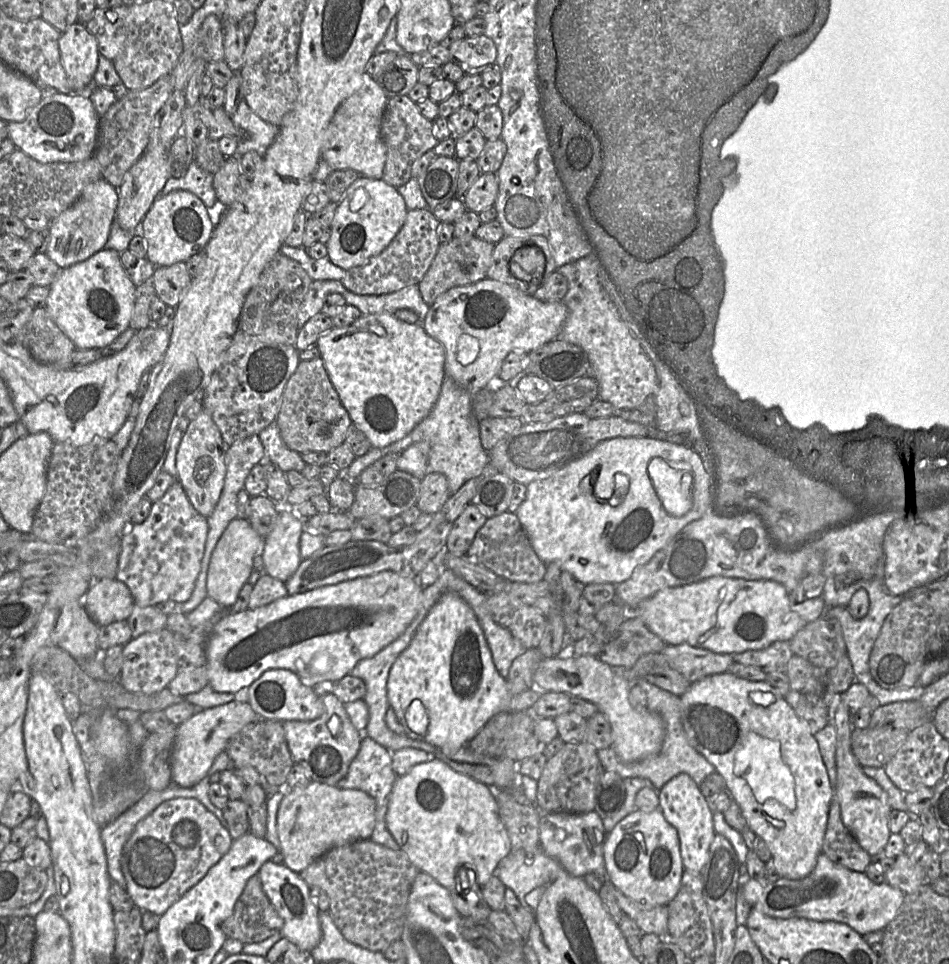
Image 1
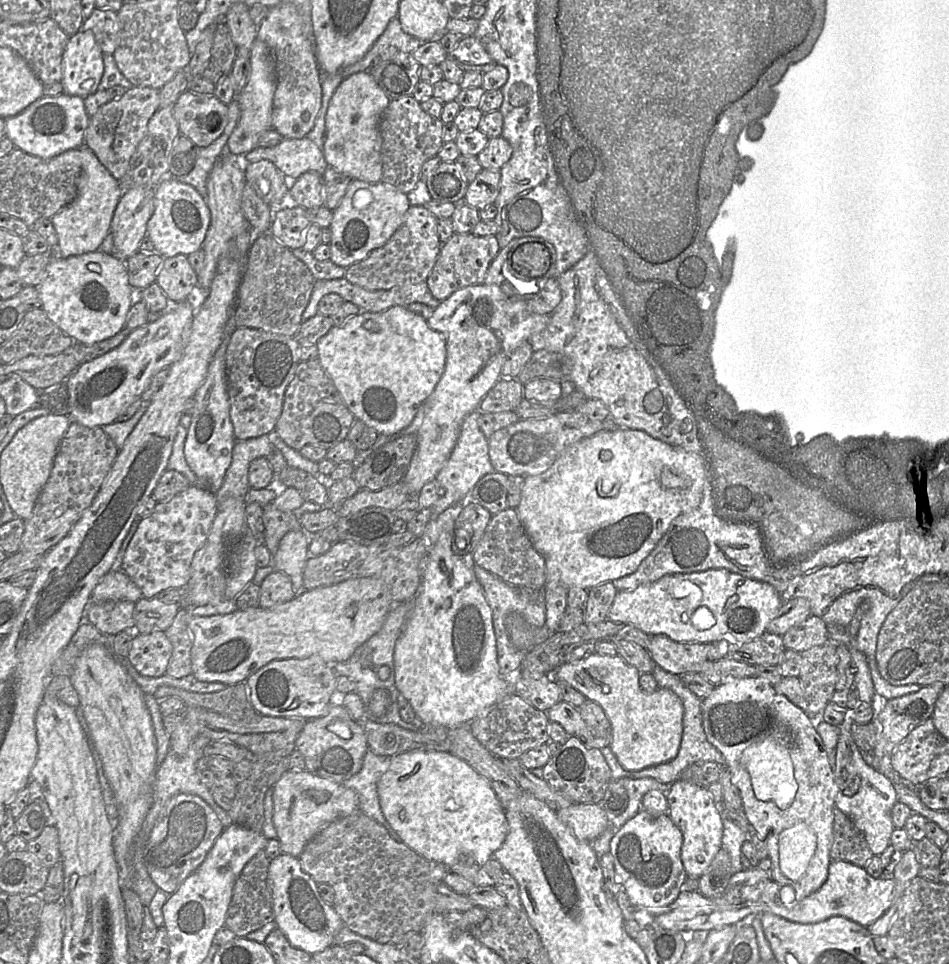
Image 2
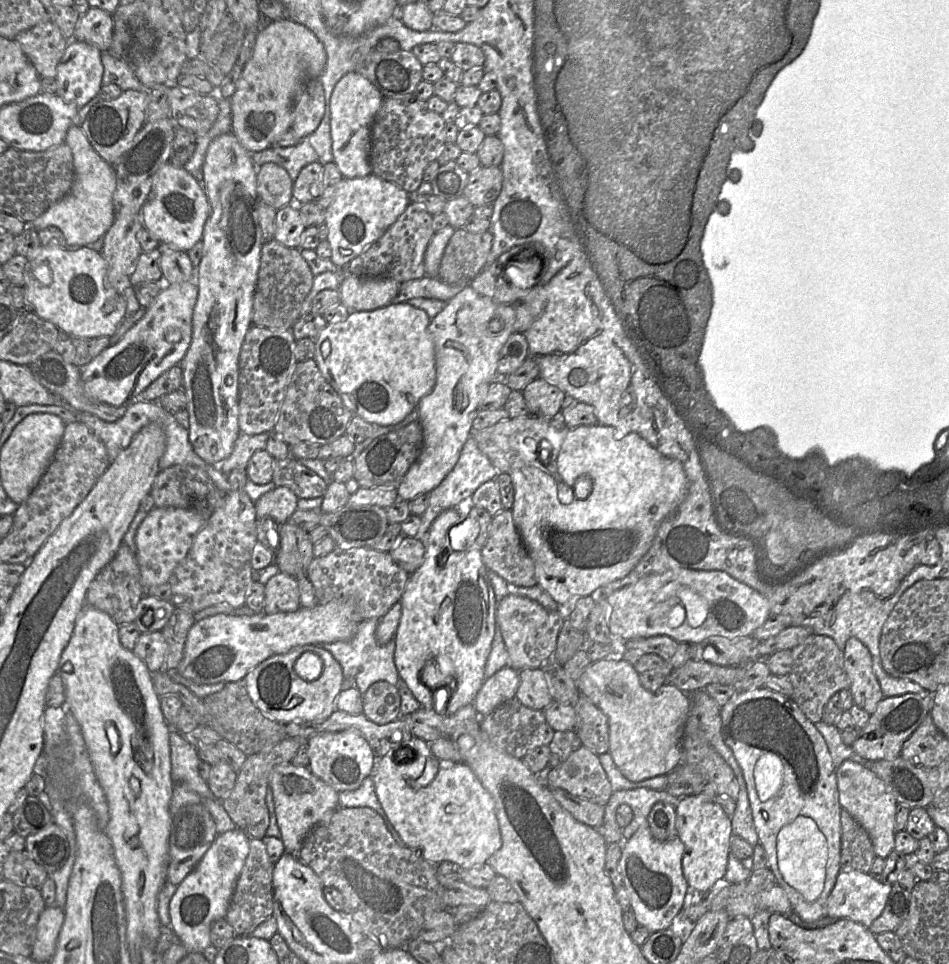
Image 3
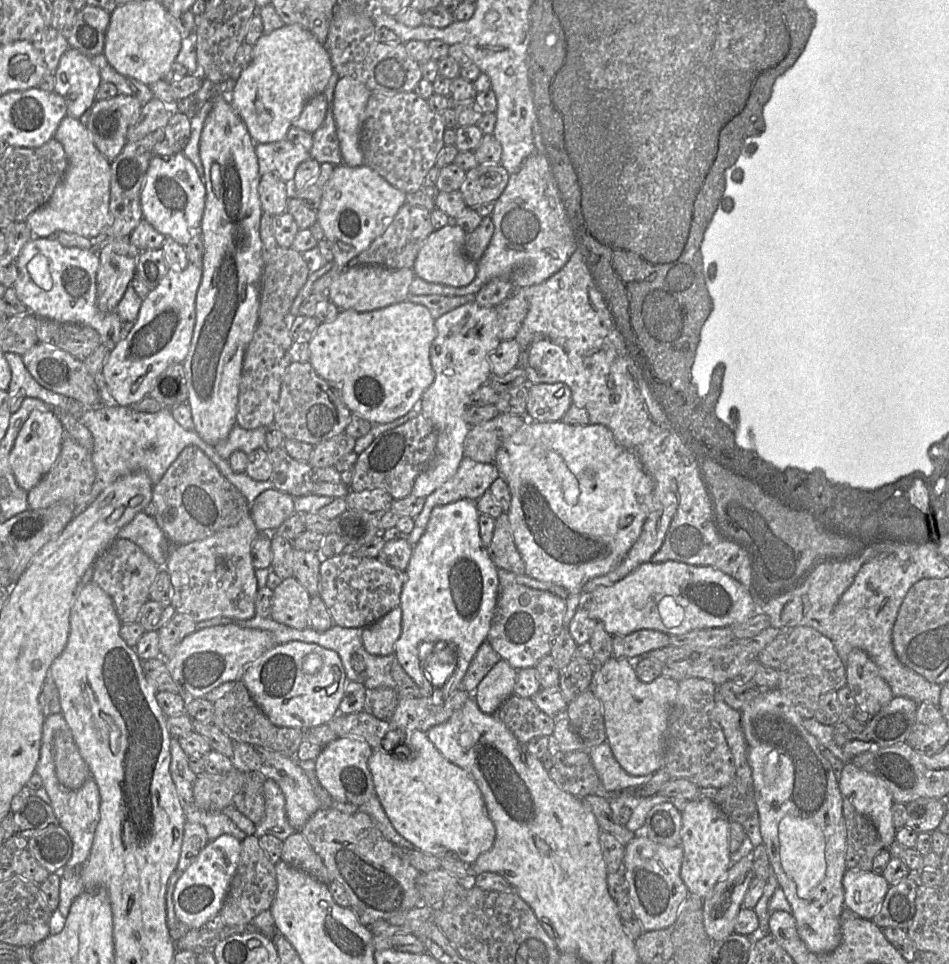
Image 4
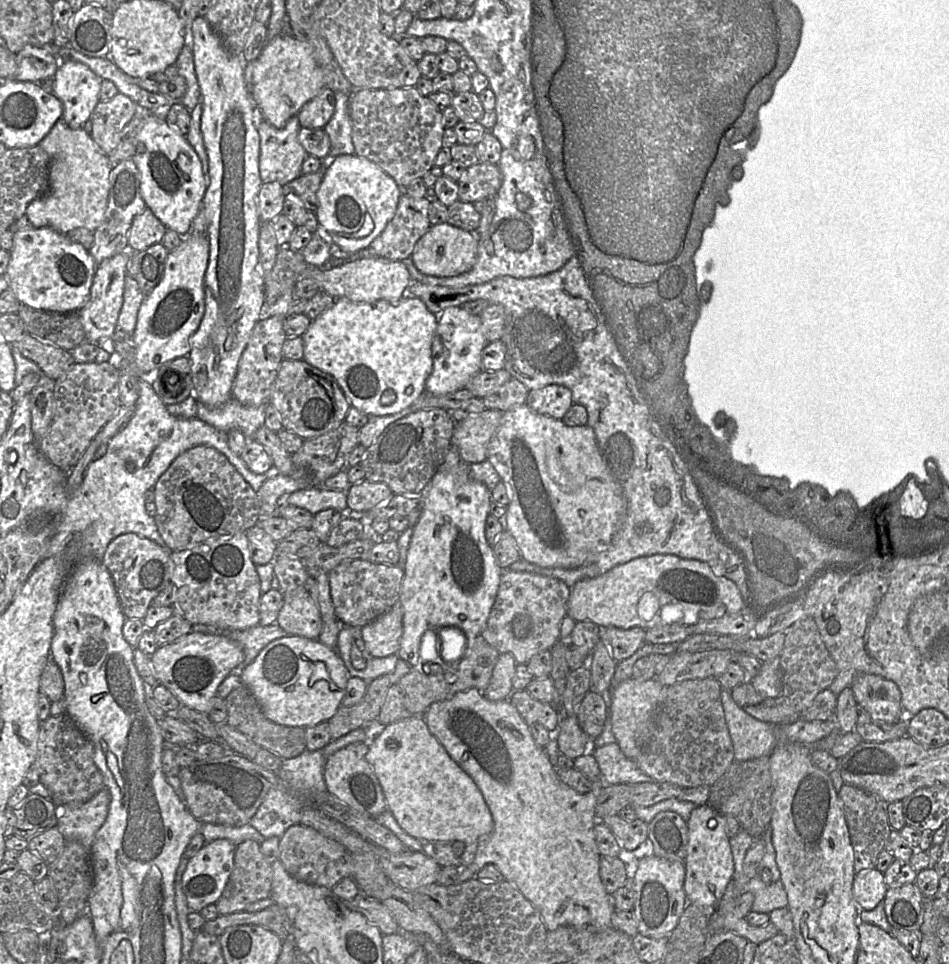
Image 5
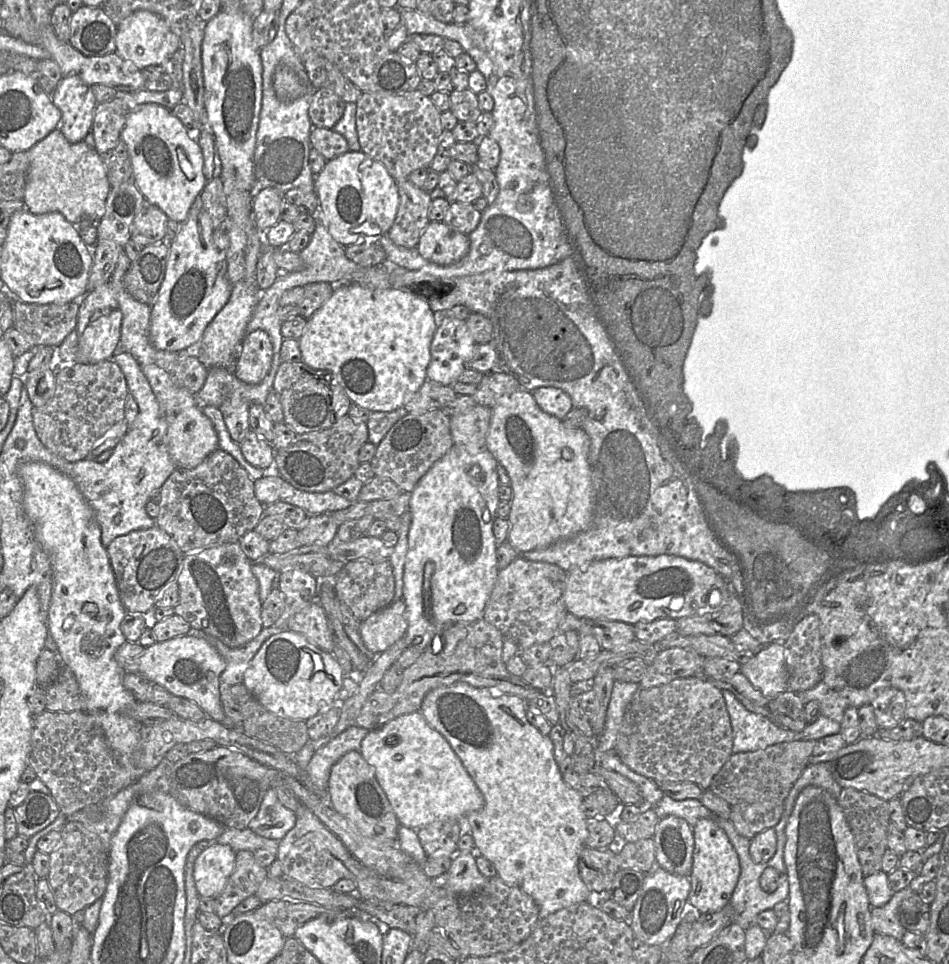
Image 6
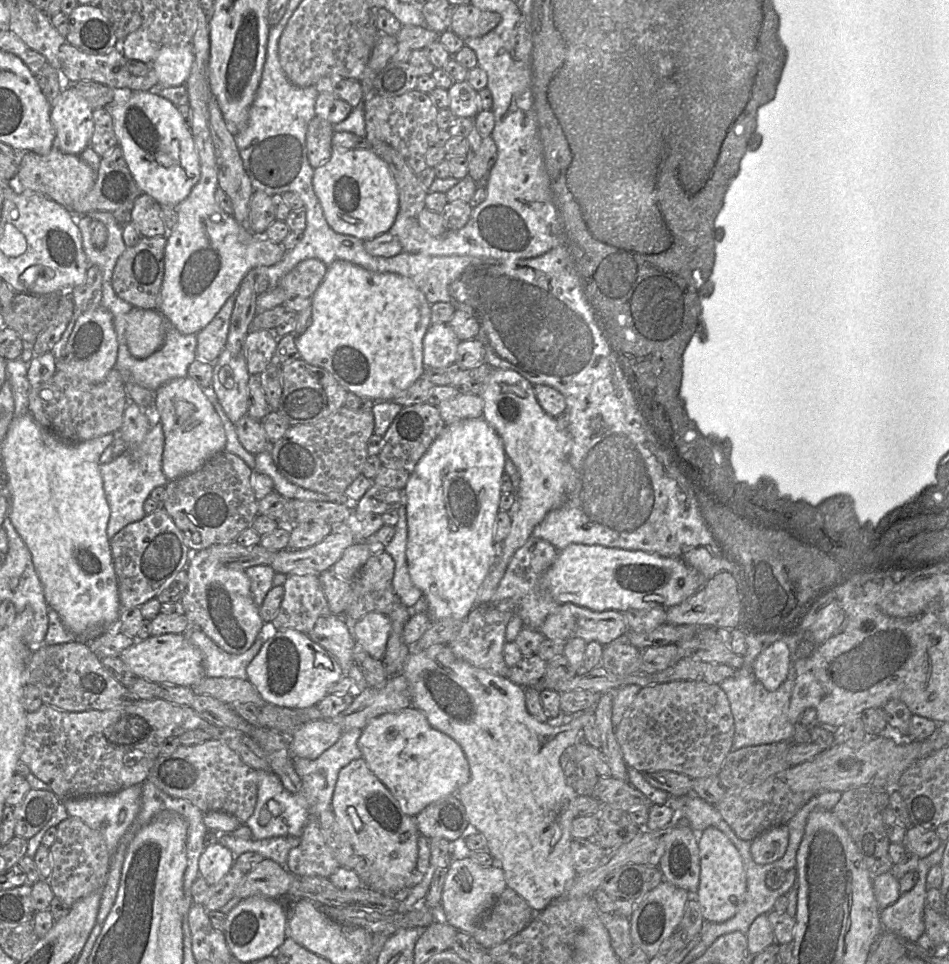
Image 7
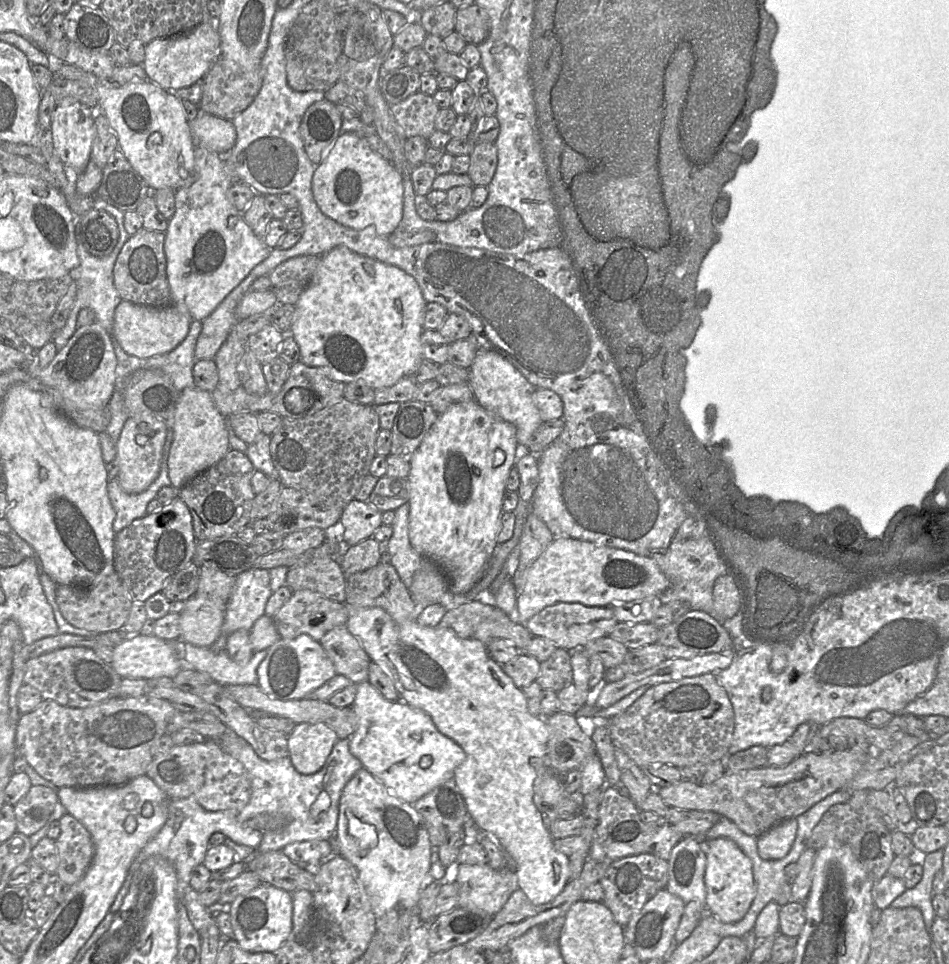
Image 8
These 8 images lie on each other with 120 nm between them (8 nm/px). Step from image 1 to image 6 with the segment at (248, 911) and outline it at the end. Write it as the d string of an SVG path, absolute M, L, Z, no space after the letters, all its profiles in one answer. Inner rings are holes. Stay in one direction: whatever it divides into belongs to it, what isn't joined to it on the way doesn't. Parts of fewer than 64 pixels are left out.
M236 852L235 867L223 891L215 898L215 913L223 918L246 898L253 896L268 877L268 868L260 866L253 852Z

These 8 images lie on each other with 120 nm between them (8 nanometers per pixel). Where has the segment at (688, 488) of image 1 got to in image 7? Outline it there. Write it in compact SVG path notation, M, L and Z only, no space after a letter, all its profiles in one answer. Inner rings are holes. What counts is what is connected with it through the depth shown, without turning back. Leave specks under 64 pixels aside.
M493 368L480 397L484 402L483 418L502 439L506 457L514 463L520 475L516 500L508 511L511 528L503 541L502 556L492 566L477 595L479 605L491 605L491 599L515 552L524 545L544 517L565 501L570 486L570 437L567 430L560 430L555 418L541 408L533 385L513 370Z

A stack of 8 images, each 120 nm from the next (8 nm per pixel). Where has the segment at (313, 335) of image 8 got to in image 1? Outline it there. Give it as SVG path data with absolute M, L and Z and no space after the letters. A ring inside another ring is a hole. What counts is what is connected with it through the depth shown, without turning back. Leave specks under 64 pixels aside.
M388 312L373 315L362 314L361 317L351 325L341 328L334 327L331 331L320 336L316 346L320 351L320 357L324 362L329 378L339 395L342 405L347 410L353 425L365 434L371 446L374 448L386 447L408 435L416 425L430 414L439 398L445 378L445 350L439 341L426 333L422 325L403 322L397 319L394 314Z

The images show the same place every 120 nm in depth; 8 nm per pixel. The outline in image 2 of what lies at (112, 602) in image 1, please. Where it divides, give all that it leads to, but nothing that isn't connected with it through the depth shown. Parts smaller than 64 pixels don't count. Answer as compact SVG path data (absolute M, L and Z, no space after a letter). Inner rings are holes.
M114 568L98 582L90 600L92 602L127 600L136 603L142 597L136 583L124 571Z

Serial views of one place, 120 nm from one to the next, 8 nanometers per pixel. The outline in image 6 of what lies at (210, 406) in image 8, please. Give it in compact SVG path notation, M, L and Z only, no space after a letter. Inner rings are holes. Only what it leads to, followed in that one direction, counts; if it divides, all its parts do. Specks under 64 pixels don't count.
M154 364L141 366L167 423L169 454L176 468L192 469L217 450L218 437L211 420L203 413L196 396L179 386L168 371Z

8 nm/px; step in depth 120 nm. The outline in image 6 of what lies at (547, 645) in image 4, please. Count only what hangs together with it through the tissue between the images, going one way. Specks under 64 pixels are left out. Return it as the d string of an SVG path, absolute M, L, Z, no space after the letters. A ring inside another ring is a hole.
M519 556L499 570L483 619L495 626L504 638L514 641L519 650L549 642L558 633L567 613L564 603L566 582L567 572L556 564Z

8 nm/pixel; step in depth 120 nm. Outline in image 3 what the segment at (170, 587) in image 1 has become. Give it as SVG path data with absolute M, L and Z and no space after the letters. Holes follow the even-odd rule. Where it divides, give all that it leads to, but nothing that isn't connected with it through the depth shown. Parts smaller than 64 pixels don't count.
M154 507L140 524L136 536L136 557L141 582L145 589L169 583L177 565L188 554L195 537L205 526L209 517L182 508Z

